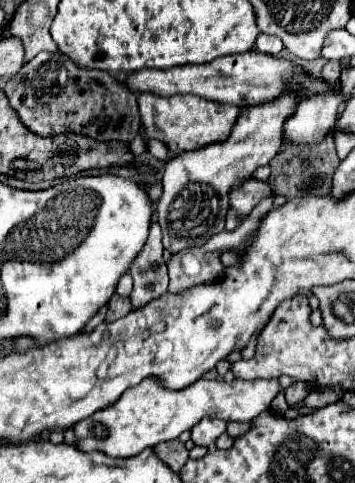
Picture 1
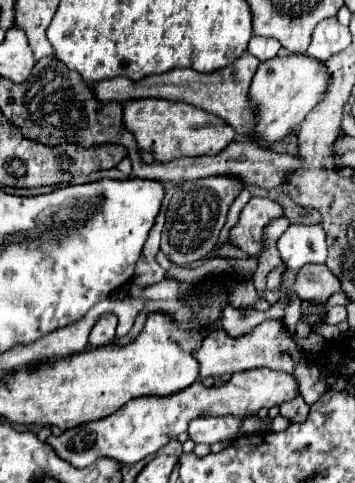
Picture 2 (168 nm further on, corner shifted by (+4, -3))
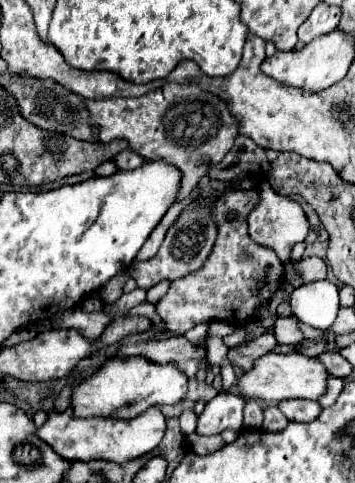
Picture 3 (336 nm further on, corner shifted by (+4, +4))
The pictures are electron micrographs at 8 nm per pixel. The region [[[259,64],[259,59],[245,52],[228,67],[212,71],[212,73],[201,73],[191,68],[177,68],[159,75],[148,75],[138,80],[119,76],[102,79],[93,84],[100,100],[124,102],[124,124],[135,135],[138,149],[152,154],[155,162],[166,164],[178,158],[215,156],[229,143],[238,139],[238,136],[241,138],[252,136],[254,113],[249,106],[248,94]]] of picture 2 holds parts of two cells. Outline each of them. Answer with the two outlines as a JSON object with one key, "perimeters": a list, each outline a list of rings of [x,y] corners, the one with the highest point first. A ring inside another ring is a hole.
{"perimeters":[[[[245,52],[228,67],[221,68],[212,73],[201,73],[191,68],[177,68],[159,75],[148,75],[138,80],[131,80],[125,76],[102,79],[94,82],[96,95],[102,101],[119,100],[120,102],[153,97],[156,99],[169,99],[190,103],[208,113],[213,113],[229,122],[235,128],[237,136],[249,138],[253,134],[254,113],[248,102],[249,89],[252,79],[260,64],[259,59]]],[[[146,97],[124,101],[124,124],[135,135],[138,149],[153,155],[155,162],[218,155],[238,139],[235,128],[221,117],[190,103]]]]}

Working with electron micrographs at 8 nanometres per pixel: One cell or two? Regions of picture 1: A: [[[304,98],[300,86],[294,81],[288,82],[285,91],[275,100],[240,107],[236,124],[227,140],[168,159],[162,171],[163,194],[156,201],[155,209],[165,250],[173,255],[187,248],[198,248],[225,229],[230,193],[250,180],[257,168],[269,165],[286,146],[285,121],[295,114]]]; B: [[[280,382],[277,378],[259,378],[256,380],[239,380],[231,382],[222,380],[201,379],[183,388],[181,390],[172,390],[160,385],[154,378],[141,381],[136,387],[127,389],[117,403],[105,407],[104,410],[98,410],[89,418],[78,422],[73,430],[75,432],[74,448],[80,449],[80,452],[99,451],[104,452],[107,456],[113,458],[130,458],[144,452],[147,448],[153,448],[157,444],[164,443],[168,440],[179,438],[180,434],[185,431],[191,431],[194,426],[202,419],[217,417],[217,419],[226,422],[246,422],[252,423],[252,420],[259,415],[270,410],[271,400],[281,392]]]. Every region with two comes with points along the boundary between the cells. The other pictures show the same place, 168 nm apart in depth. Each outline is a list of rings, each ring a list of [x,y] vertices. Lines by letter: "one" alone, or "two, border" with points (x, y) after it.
A: one
B: one

